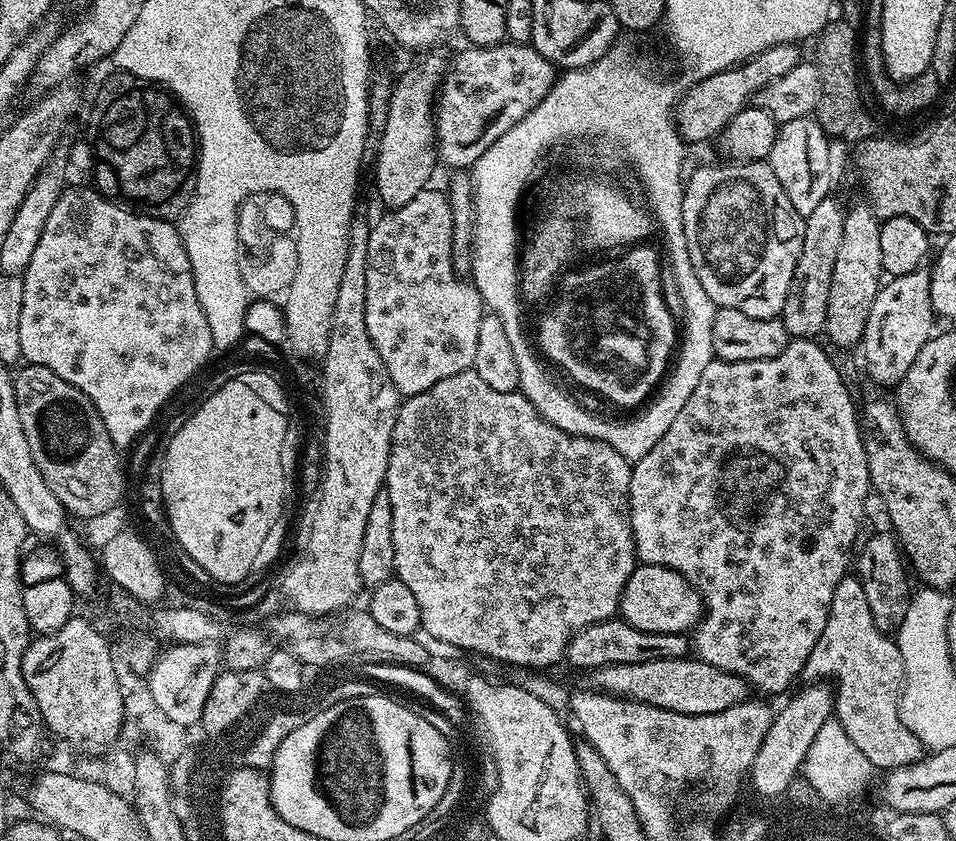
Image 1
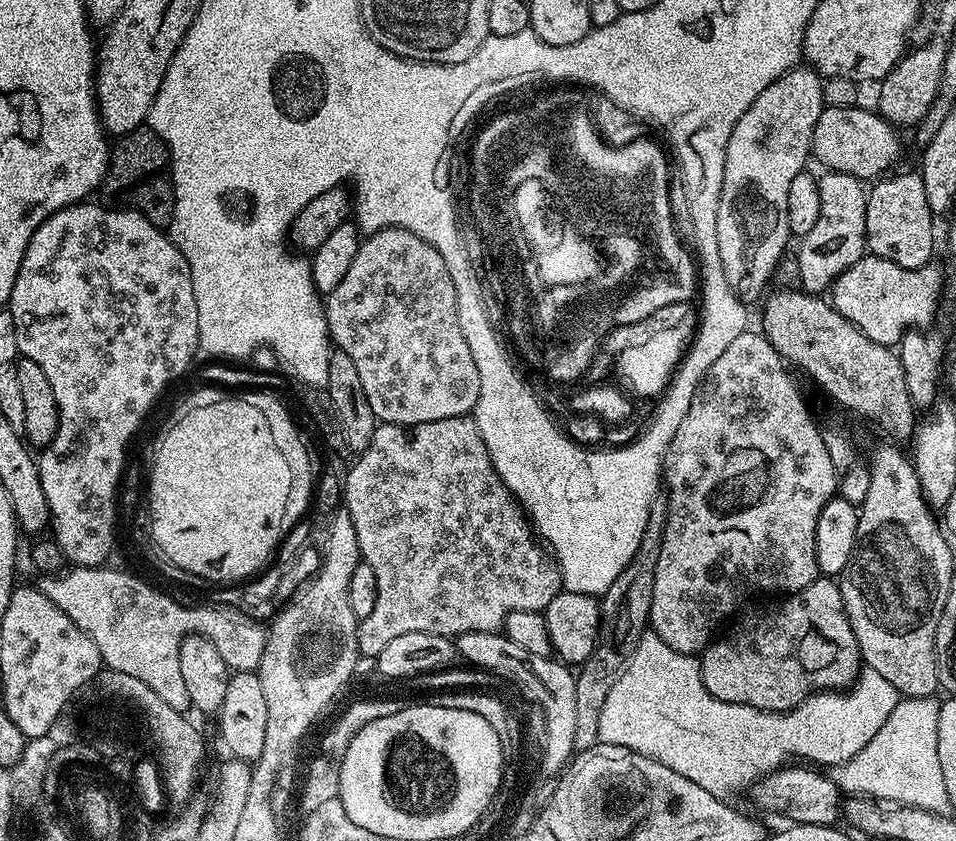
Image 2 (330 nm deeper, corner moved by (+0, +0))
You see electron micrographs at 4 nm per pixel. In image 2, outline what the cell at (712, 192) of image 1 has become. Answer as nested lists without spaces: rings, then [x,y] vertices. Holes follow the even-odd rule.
[[[797,66],[785,76],[779,76],[773,84],[766,86],[766,90],[762,90],[762,94],[758,94],[758,98],[754,98],[750,110],[738,118],[730,134],[718,204],[718,254],[722,258],[722,270],[726,270],[726,282],[730,282],[737,296],[745,302],[759,301],[765,295],[764,287],[784,256],[784,247],[790,241],[786,218],[790,182],[794,182],[796,175],[805,171],[807,164],[804,163],[810,160],[812,150],[814,126],[825,106],[824,80],[820,73],[808,66]]]

